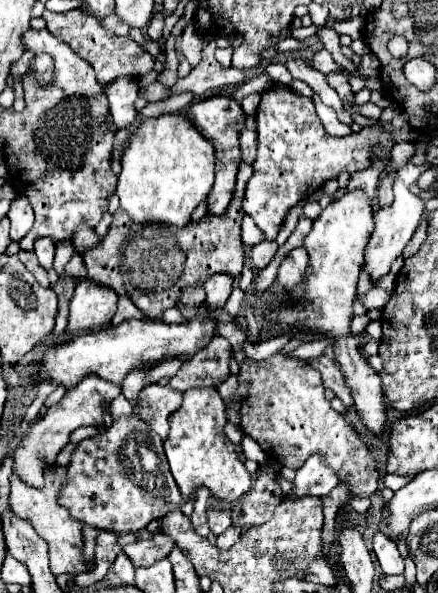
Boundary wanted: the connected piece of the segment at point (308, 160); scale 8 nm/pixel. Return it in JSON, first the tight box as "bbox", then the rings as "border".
{"bbox":[243,84,395,240],"border":[[[277,84],[271,90],[261,94],[261,102],[259,102],[259,108],[257,108],[255,116],[257,116],[259,148],[257,148],[257,160],[253,164],[253,176],[247,184],[243,210],[265,232],[267,240],[277,238],[279,226],[285,220],[287,212],[293,206],[297,206],[303,198],[317,192],[327,180],[335,180],[343,170],[347,170],[349,174],[355,174],[359,170],[369,168],[373,164],[373,160],[383,160],[395,144],[393,136],[389,132],[381,130],[381,128],[363,128],[359,134],[349,134],[345,138],[335,138],[335,136],[327,134],[321,120],[319,120],[319,116],[317,116],[317,112],[315,112],[313,100],[291,92],[283,84]]]}

